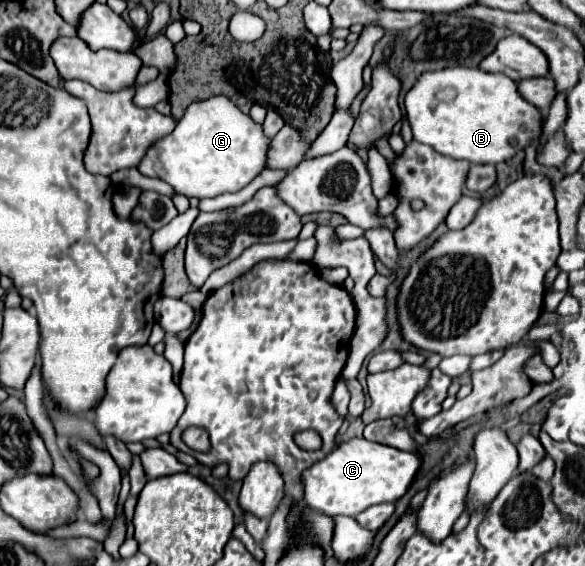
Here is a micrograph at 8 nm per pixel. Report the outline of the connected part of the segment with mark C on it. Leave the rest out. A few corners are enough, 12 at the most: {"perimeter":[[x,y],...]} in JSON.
{"perimeter":[[352,438],[304,472],[304,502],[356,516],[402,498],[412,452]]}

